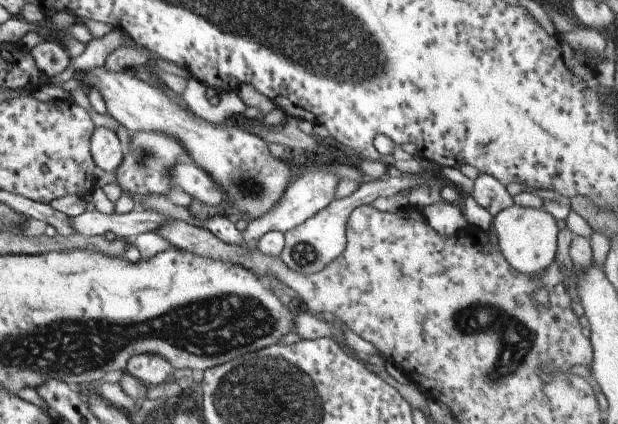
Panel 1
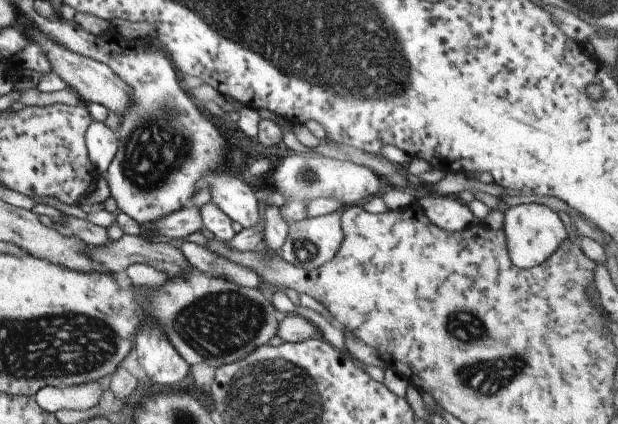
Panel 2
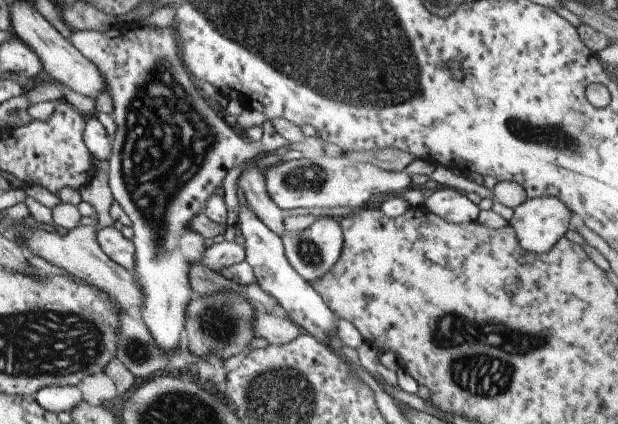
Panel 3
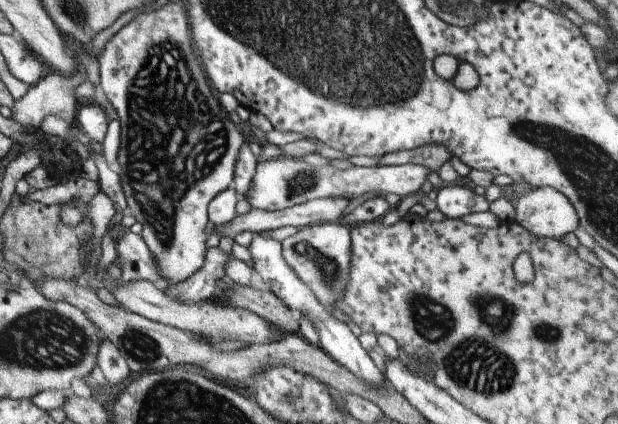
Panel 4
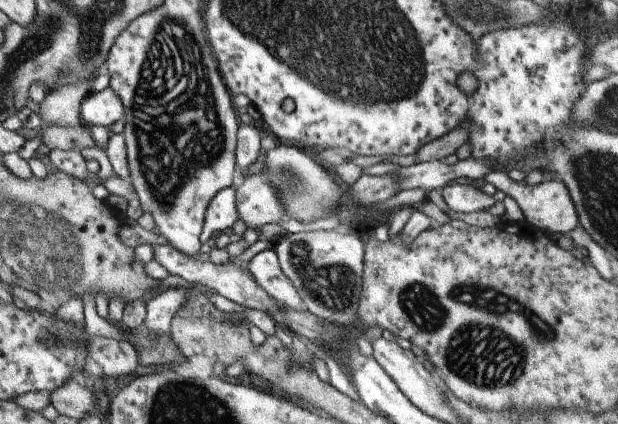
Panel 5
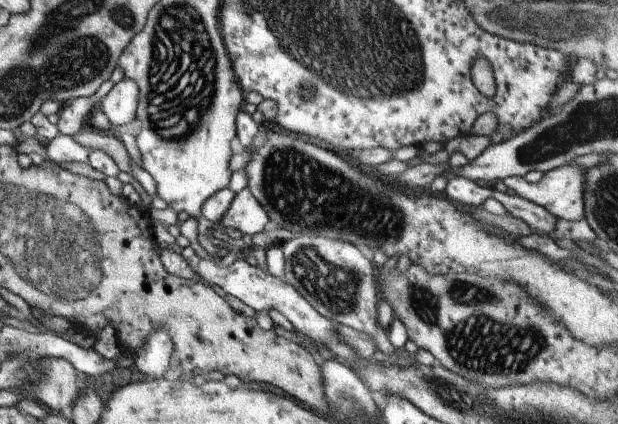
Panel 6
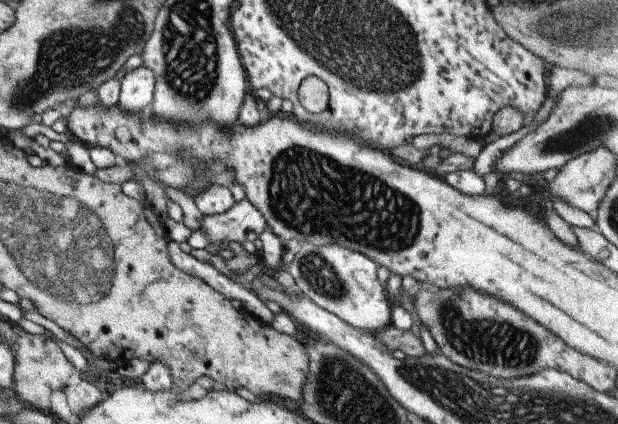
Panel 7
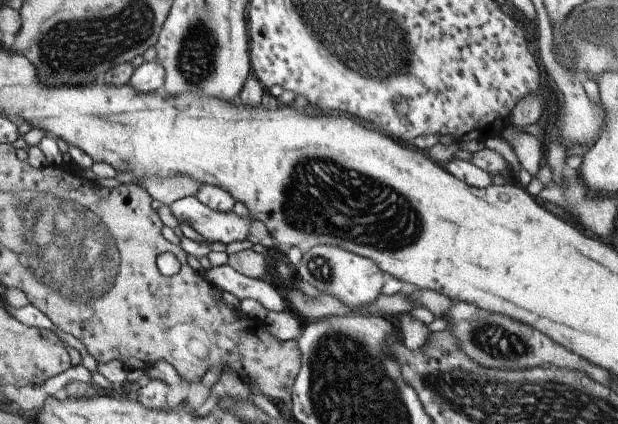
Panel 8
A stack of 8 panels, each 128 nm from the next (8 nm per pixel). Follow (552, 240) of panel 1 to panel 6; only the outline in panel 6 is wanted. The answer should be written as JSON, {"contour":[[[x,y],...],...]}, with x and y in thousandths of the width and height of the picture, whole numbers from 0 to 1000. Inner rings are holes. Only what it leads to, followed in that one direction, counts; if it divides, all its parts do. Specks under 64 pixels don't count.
{"contour":[[[916,387],[880,408],[880,417],[871,432],[858,432],[848,417],[840,415],[817,420],[814,432],[827,458],[880,491],[883,500],[900,509],[905,524],[909,519],[932,524],[932,519],[945,519],[948,505],[945,486],[945,406],[948,406],[948,396]]]}

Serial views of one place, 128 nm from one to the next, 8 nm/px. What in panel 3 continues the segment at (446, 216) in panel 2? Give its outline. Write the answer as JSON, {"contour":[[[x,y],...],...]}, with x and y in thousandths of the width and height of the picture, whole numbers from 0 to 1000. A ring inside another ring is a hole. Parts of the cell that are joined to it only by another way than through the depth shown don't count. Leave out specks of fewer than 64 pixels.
{"contour":[[[730,441],[706,448],[683,483],[691,498],[720,524],[749,528],[772,521],[775,486],[762,476],[754,455]]]}

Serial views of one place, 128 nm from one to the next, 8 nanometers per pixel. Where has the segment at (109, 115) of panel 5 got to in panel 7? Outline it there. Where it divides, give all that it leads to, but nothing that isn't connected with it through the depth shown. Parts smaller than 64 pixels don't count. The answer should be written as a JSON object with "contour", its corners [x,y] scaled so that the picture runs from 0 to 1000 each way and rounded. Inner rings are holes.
{"contour":[[[233,156],[212,165],[196,193],[191,255],[201,269],[223,269],[246,241],[246,217],[249,217],[249,184],[243,160]]]}

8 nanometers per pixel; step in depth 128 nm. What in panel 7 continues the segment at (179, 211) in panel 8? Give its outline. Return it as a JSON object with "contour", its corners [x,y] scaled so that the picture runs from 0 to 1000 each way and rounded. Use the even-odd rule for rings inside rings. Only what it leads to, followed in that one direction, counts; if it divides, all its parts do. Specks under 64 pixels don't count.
{"contour":[[[396,465],[366,500],[328,509],[325,538],[311,545],[303,564],[312,587],[332,587],[337,580],[354,580],[356,571],[390,573],[400,550],[421,552],[434,538],[430,517],[419,495],[414,495]]]}

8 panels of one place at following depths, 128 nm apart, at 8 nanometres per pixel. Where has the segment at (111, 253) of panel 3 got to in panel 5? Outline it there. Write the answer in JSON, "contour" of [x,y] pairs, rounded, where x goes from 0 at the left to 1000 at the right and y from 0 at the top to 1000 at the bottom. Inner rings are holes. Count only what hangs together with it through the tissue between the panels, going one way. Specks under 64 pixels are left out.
{"contour":[[[275,578],[249,580],[249,613],[256,623],[262,623],[275,642],[275,649],[291,651],[291,656],[298,656],[301,665],[311,665],[311,670],[327,670],[333,682],[338,682],[345,691],[358,693],[362,703],[369,703],[369,708],[375,708],[375,712],[382,712],[388,722],[427,731],[440,743],[448,736],[456,741],[453,731],[463,726],[456,712],[450,712],[443,698],[437,698],[411,660],[411,651],[385,618],[377,616],[366,623],[346,623],[341,616],[324,618],[317,606],[301,604],[301,599],[294,599],[291,590],[285,590],[285,585]]]}

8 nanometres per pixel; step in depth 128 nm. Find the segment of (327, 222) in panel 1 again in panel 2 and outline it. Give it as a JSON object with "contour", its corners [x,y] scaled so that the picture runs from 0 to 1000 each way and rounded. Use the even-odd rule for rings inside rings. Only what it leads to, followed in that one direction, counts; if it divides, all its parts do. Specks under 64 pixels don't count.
{"contour":[[[547,493],[528,507],[497,514],[469,528],[466,557],[450,599],[460,616],[472,623],[472,627],[492,632],[492,637],[500,639],[511,637],[518,627],[524,627],[528,618],[534,618],[544,604],[555,566],[555,542],[550,519],[553,498],[557,493]]]}

